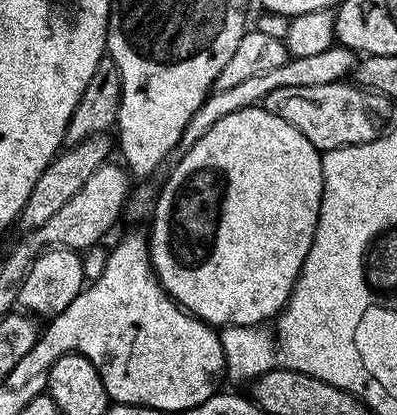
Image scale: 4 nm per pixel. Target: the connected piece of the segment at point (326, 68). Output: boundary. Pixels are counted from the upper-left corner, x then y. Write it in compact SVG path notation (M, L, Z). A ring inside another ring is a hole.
M336 43L330 45L325 51L320 51L317 55L291 57L274 71L265 71L265 75L253 75L249 79L244 79L240 85L228 87L226 91L215 89L208 93L206 99L201 103L201 107L197 107L197 111L193 111L193 119L189 119L189 123L185 123L185 131L181 131L181 139L177 143L174 156L176 158L184 157L189 151L189 147L193 147L193 143L197 143L197 139L201 139L201 135L205 135L205 131L209 131L209 127L213 127L213 123L225 119L225 115L233 115L233 111L241 111L259 105L269 95L269 91L277 91L281 87L321 87L325 83L342 81L354 74L356 64L355 50L347 49L344 45Z

